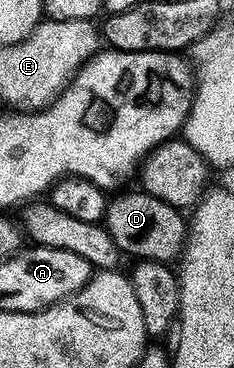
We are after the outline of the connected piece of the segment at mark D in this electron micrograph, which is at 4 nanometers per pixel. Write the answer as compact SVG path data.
M128 192L113 196L109 200L108 209L104 212L102 224L107 229L110 239L114 239L121 254L128 256L129 253L132 259L175 262L185 248L183 246L184 237L186 238L185 214L170 203L162 203L162 199L154 199L154 195L149 193Z

